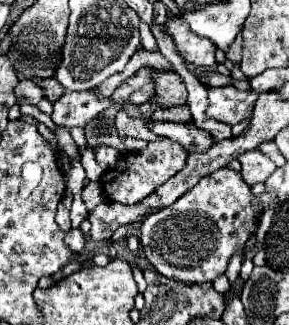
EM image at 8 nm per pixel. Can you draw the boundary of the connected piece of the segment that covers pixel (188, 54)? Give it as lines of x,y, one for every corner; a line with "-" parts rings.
182,18
166,20
164,32
174,40
176,50
186,64
192,64
196,68
212,68
216,64
214,42
194,34

